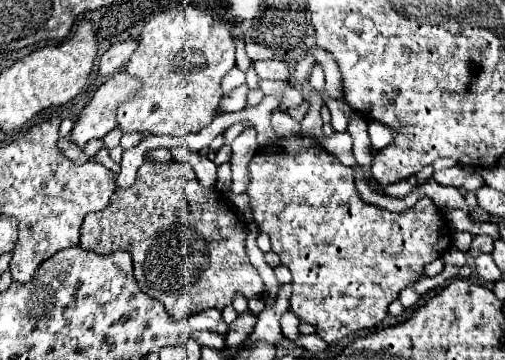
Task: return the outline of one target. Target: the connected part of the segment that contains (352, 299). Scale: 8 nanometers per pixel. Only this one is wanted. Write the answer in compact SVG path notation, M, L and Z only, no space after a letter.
M265 147L265 149L259 149L257 155L251 159L251 163L249 163L249 175L251 175L251 181L249 181L249 187L247 187L247 195L249 195L249 205L251 205L255 223L257 223L261 233L269 235L273 251L281 257L281 263L287 265L291 275L293 275L291 309L293 309L293 313L301 321L311 323L317 329L317 335L325 343L333 343L333 341L337 341L341 337L347 337L347 335L353 335L357 331L373 329L373 327L381 325L383 319L389 315L389 305L399 297L399 293L405 287L417 283L421 277L425 277L425 265L435 261L437 257L441 257L447 251L447 247L449 247L449 229L447 229L447 223L445 223L441 211L433 205L431 199L427 199L427 197L419 199L413 209L407 209L403 213L391 213L387 209L379 209L375 205L363 203L361 197L355 191L355 181L353 181L353 175L351 175L351 167L341 165L339 159L335 155L329 155L327 151L313 151L313 147L311 147L311 149L303 149L303 151L295 151L295 153L291 151L289 153L285 149Z

